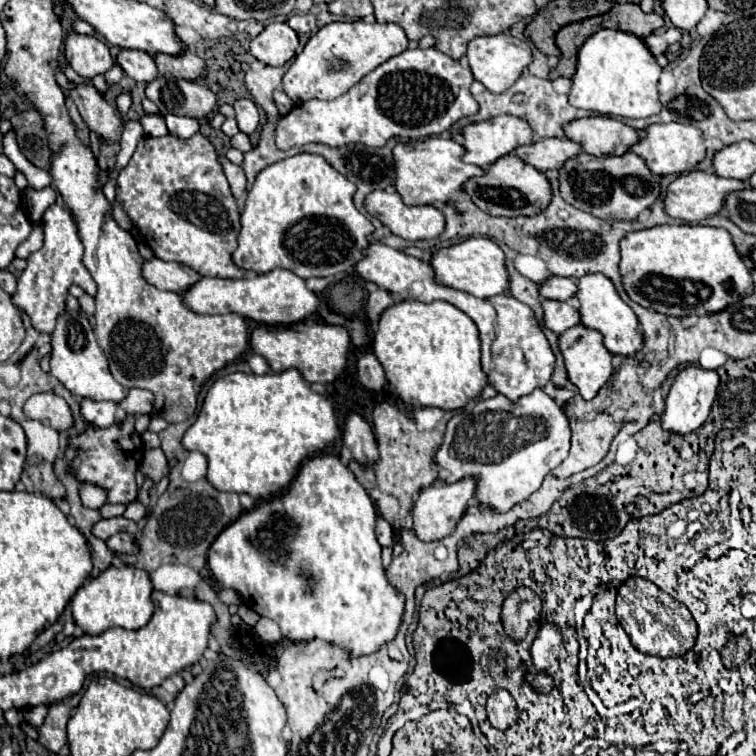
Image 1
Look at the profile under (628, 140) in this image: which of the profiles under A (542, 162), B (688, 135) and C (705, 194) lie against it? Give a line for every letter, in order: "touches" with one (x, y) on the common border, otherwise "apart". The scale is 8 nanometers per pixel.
A: touches (574, 141)
B: touches (634, 143)
C: apart

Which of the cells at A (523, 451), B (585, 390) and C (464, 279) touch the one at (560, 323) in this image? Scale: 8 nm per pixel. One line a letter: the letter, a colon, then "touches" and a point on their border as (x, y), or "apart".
A: apart
B: touches (569, 327)
C: apart

